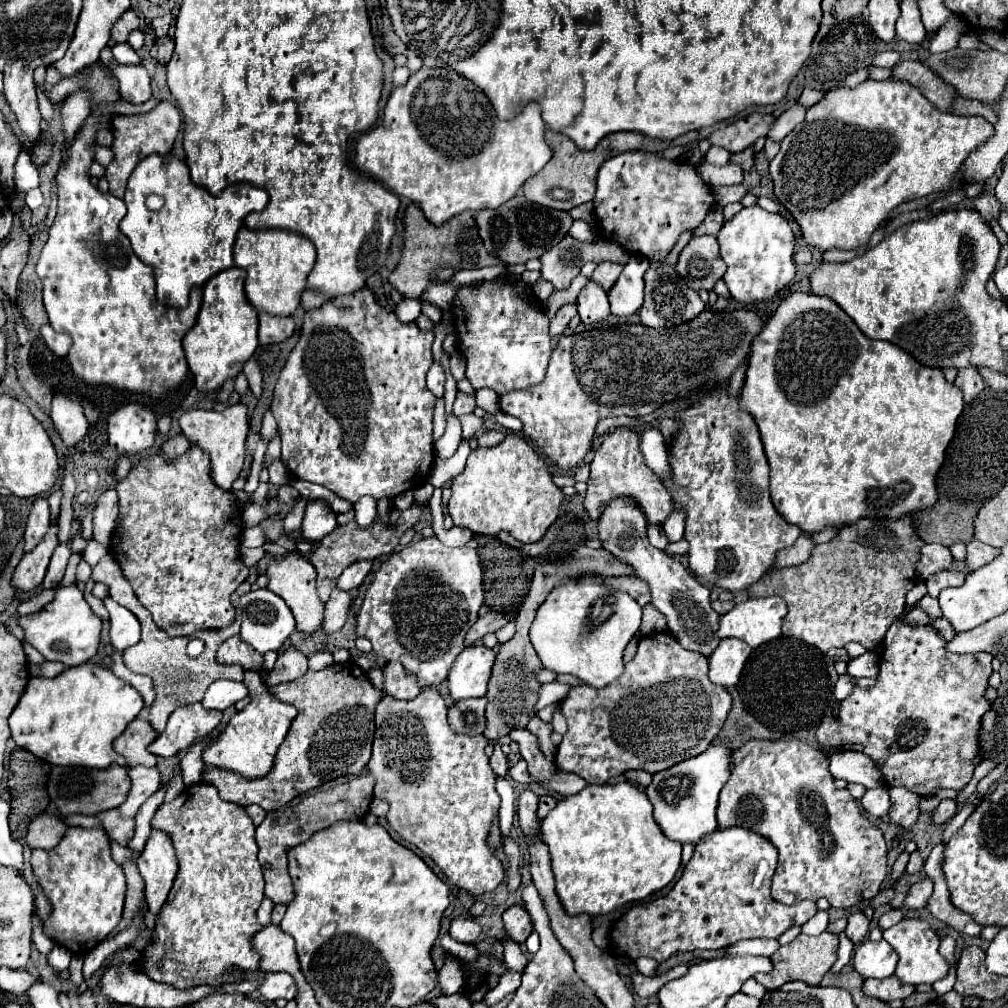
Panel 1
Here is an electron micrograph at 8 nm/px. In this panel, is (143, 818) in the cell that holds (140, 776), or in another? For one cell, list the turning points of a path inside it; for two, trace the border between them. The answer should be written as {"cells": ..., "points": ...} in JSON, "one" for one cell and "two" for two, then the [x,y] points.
{"cells":"two","points":[[135,819],[137,812],[140,810],[140,807],[154,793],[157,793],[161,789],[161,786]]}

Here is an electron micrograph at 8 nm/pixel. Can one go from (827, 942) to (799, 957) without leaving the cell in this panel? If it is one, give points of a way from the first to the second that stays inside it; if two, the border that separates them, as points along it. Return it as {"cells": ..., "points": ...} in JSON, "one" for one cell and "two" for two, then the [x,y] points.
{"cells":"one","points":[[813,957]]}

